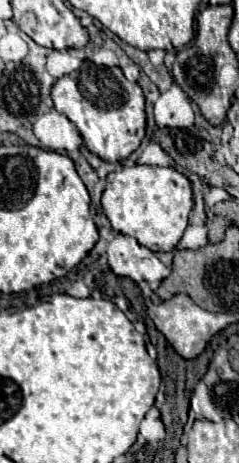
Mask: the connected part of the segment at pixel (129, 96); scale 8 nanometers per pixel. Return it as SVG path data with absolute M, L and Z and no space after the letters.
M86 60L80 70L54 82L52 100L54 108L80 130L86 148L106 162L120 162L128 158L144 138L144 92L136 82L126 80L120 68L98 68Z

